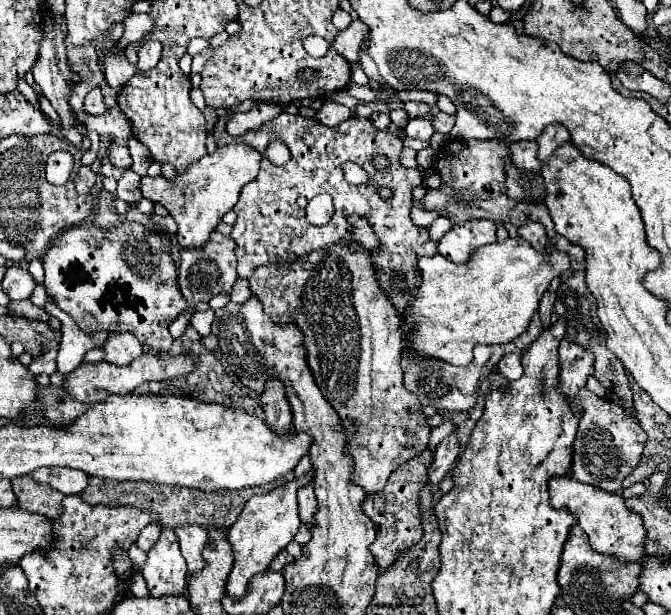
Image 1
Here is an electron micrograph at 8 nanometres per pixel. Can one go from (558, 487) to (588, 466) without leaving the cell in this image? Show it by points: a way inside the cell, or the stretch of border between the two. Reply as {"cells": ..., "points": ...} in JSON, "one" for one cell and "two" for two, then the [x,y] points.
{"cells":"two","points":[[570,477],[572,477],[574,481],[579,481],[586,485],[596,486],[598,489],[605,490],[605,492],[620,493]]}

